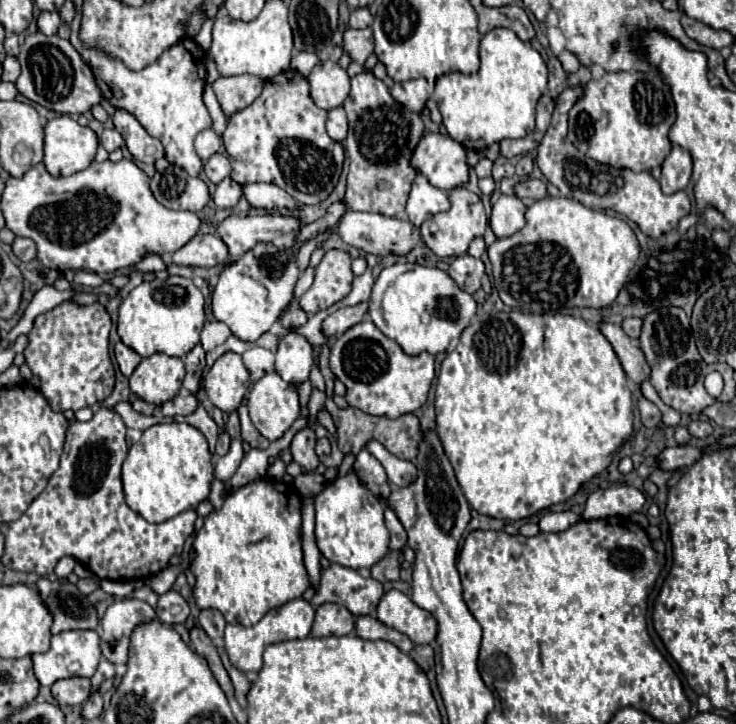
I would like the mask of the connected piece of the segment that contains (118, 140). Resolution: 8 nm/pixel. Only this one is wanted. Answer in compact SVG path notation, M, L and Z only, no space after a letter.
M105 129L99 141L101 141L101 145L103 145L107 151L115 151L115 149L125 147L123 137L121 137L121 135L119 135L119 131L115 131L115 129Z

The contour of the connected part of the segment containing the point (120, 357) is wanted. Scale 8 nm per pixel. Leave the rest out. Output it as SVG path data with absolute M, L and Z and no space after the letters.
M123 343L115 345L115 359L117 359L117 365L125 377L131 377L135 367L141 363L141 357Z

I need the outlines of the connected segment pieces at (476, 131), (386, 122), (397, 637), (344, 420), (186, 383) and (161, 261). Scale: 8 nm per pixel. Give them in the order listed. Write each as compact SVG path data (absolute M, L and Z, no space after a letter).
M493 29L481 39L481 69L475 75L447 73L435 83L433 99L443 115L443 125L447 133L459 141L463 147L473 151L483 151L487 145L499 143L503 139L521 139L535 129L535 107L543 91L547 89L547 65L539 51L531 43L521 41L511 29Z
M359 73L351 79L351 93L343 103L349 119L345 151L351 159L345 203L351 211L373 211L401 217L417 171L409 165L411 153L423 135L423 121L417 113L399 105L387 85L373 73Z
M357 617L355 619L355 633L361 639L383 639L383 641L389 641L389 643L397 645L403 653L409 653L411 647L413 647L409 637L405 637L403 633L383 625L381 621L377 621L373 617Z
M333 401L325 403L327 411L333 417L333 423L337 427L337 437L339 437L339 449L343 453L359 453L365 449L365 445L373 439L377 439L389 453L413 461L417 455L417 443L421 441L421 425L419 419L415 415L401 415L399 419L387 419L387 417L373 417L363 413L361 409L355 407L347 407L347 409L339 409Z
M201 345L193 347L193 351L187 353L185 369L187 369L187 375L183 379L183 387L189 389L191 393L197 393L199 391L199 381L201 381L203 369L205 369L205 351L203 351Z
M147 253L147 255L141 257L139 263L135 263L135 269L139 273L157 273L157 271L165 271L167 269L167 261L159 253Z

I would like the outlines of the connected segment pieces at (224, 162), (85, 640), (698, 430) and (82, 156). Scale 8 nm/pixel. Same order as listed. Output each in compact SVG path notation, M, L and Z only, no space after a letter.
M215 153L213 157L209 157L205 163L203 163L203 169L205 169L205 175L213 181L213 183L221 183L229 173L231 173L231 165L229 165L229 159L221 153Z
M75 629L75 631L65 631L65 633L59 633L59 635L53 635L49 651L41 653L41 655L33 655L33 671L35 671L35 677L41 685L51 687L59 679L93 677L99 659L101 659L101 651L99 651L97 631Z
M691 421L691 425L689 425L687 429L689 429L689 433L691 433L693 437L697 437L697 439L705 439L705 437L709 437L709 435L713 433L709 421Z
M59 115L49 119L45 125L45 167L53 177L69 177L81 169L87 169L95 159L95 151L99 146L95 131L89 127L81 127L73 117Z

